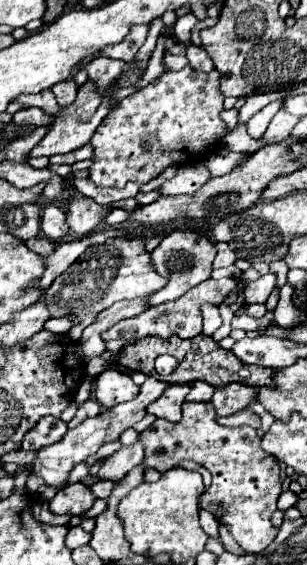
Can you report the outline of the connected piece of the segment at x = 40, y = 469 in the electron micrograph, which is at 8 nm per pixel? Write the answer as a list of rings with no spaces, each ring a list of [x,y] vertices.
[[[146,378],[146,382],[140,386],[140,394],[130,400],[130,402],[122,402],[122,404],[116,404],[114,408],[110,410],[104,410],[102,414],[94,416],[94,418],[88,418],[84,420],[82,424],[74,426],[74,428],[68,428],[68,432],[64,434],[62,440],[58,440],[56,444],[50,444],[48,448],[40,448],[36,450],[36,460],[32,462],[32,474],[38,476],[38,478],[44,478],[48,486],[60,490],[68,484],[68,476],[72,472],[72,468],[86,460],[88,456],[96,454],[98,448],[110,440],[116,440],[124,430],[128,430],[130,426],[134,426],[136,422],[140,422],[144,416],[146,416],[146,408],[148,404],[152,404],[164,390],[168,388],[166,382],[160,382],[156,378]]]

